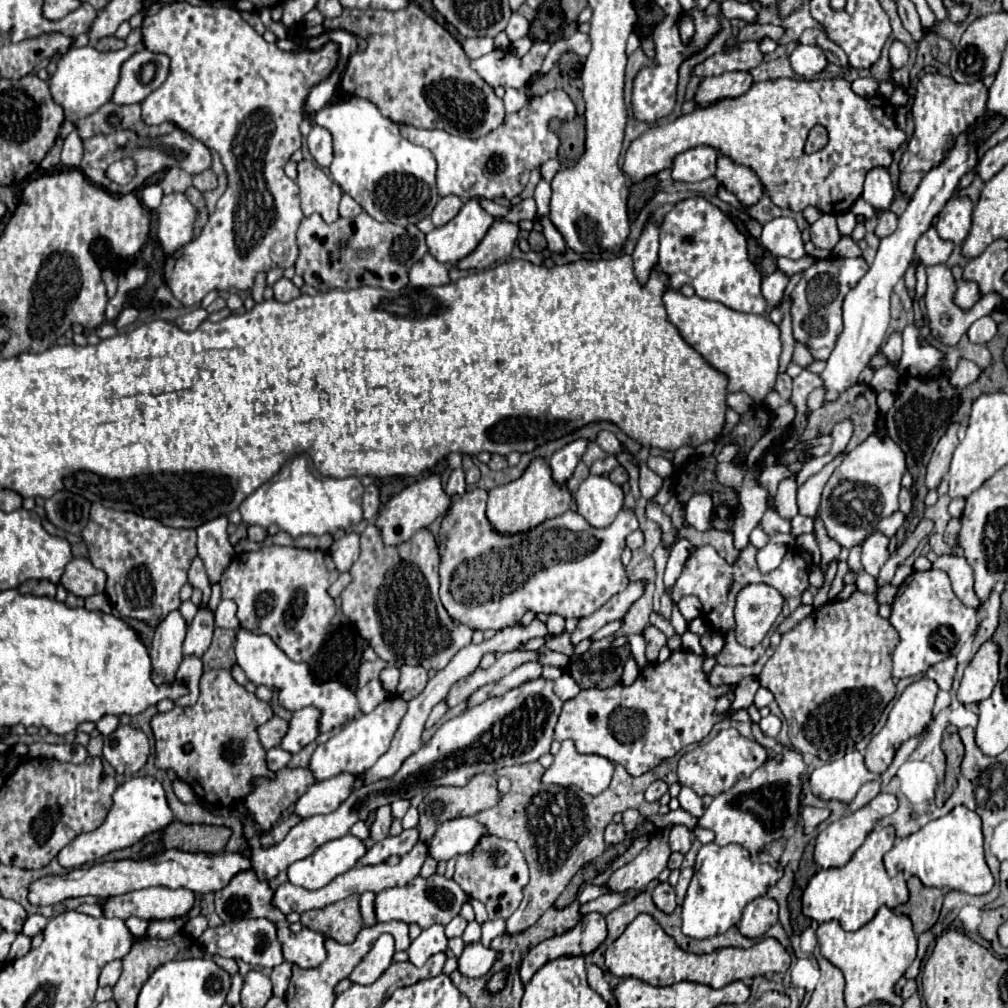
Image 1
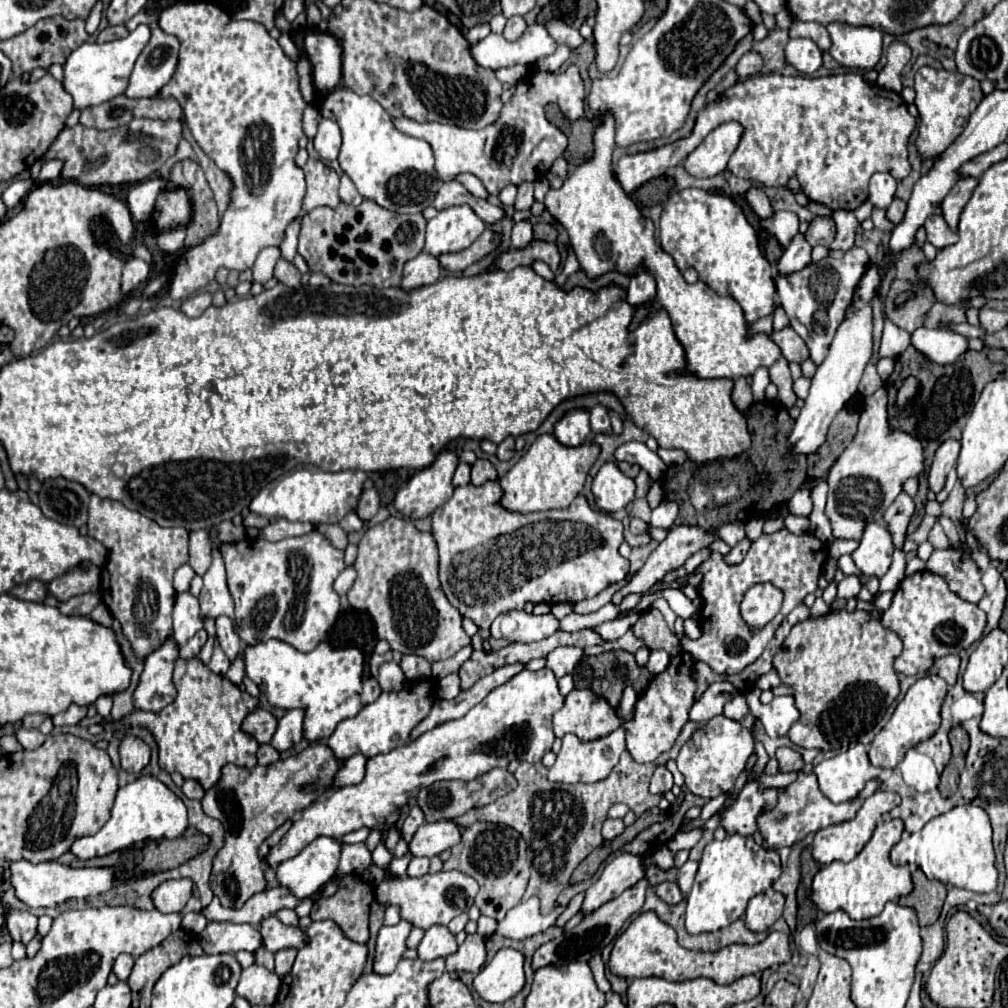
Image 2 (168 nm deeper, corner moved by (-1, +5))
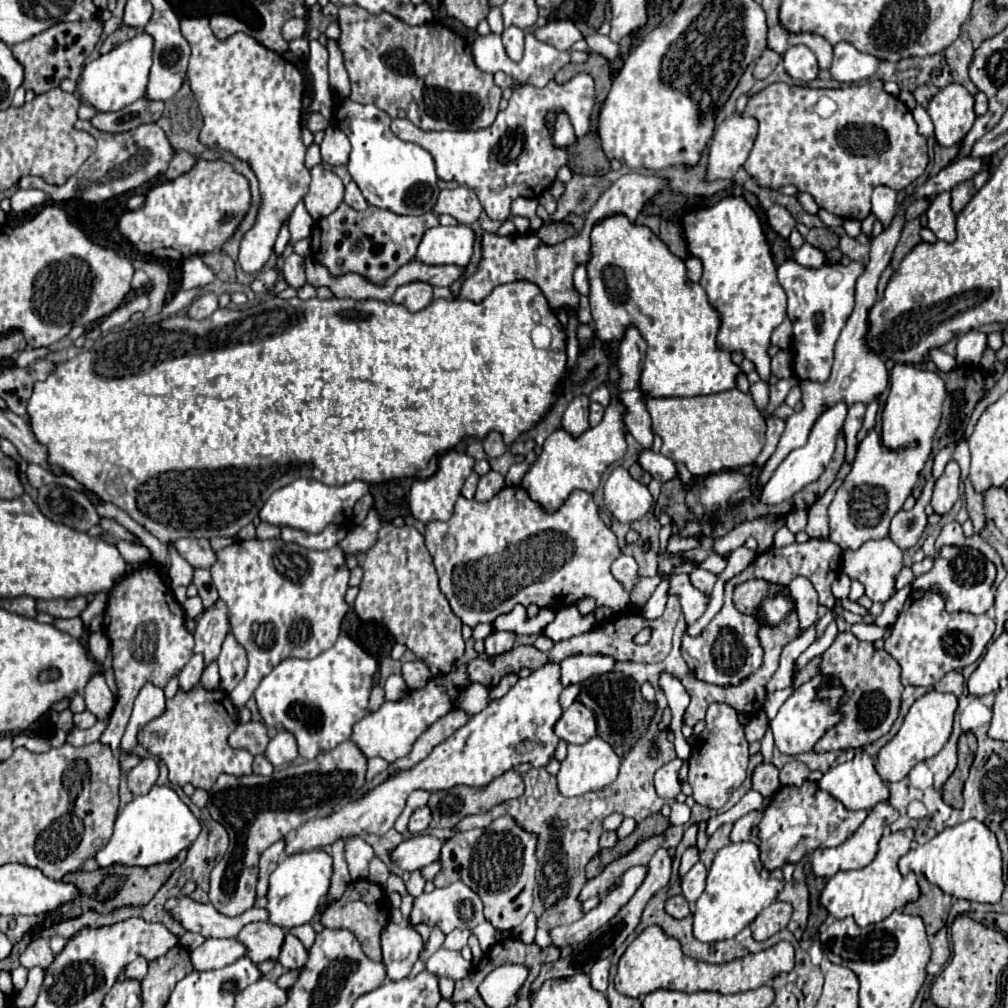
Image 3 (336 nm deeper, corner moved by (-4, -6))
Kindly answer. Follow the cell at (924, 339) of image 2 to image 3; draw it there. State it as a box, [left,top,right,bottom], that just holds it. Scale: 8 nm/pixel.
[956,331,986,365]

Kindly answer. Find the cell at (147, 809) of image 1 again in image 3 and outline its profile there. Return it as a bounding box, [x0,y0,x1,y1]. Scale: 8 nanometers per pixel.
[94,785,200,867]

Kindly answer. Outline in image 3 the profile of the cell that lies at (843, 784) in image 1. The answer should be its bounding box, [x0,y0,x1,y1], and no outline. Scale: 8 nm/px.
[818,749,888,811]

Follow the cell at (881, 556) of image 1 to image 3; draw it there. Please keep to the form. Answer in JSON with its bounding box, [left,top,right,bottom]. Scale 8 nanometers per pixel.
[842,537,902,603]

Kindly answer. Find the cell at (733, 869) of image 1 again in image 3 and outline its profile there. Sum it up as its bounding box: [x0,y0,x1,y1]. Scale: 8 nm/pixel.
[694,841,784,943]

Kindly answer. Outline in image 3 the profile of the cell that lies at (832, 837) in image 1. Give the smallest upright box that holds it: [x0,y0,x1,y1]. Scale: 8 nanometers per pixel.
[812,801,898,877]

